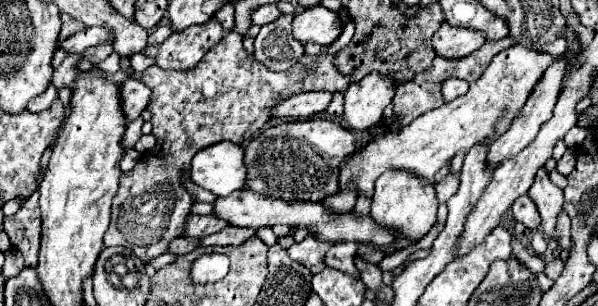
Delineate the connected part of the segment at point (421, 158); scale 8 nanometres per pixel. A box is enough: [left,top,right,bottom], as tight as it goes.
[340,46,560,198]

